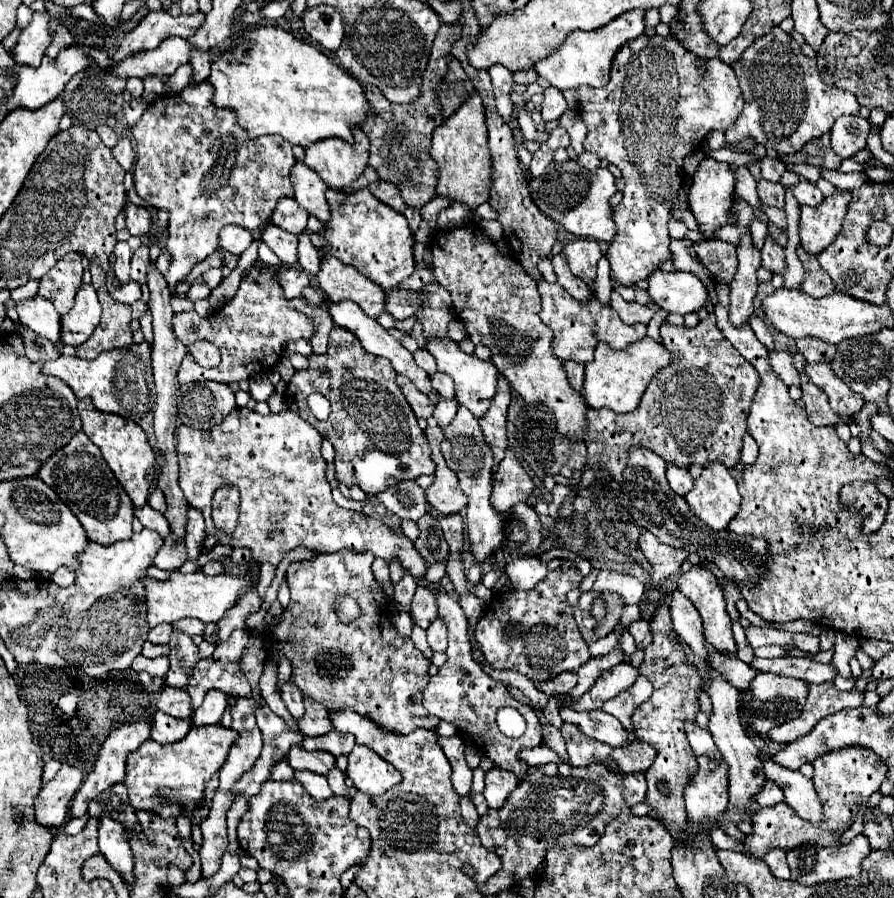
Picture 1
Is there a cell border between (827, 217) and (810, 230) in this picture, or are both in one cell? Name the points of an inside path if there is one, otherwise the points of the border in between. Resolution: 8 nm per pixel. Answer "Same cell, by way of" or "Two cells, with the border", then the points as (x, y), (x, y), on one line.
Same cell, by way of (817, 223)

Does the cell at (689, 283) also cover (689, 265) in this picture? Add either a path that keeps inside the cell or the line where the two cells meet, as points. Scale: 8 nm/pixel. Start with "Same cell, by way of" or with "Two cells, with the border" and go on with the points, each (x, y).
Two cells, with the border (675, 270), (696, 274), (706, 286), (706, 289), (708, 289), (709, 300)

